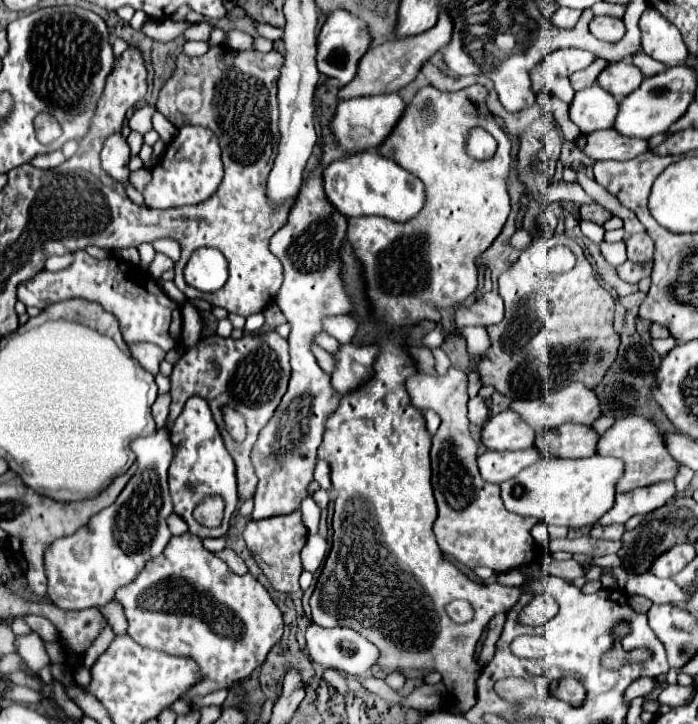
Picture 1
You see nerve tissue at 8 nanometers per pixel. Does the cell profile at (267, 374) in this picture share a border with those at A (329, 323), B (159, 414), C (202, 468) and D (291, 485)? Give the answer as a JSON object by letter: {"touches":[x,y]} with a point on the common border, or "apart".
{"A":"apart","B":{"touches":[169,408]},"C":{"touches":[229,453]},"D":{"touches":[255,442]}}

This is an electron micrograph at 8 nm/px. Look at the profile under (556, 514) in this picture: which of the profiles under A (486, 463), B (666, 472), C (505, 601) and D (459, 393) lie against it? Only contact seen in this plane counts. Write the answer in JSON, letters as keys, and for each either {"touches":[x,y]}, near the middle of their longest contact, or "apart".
{"A":{"touches":[521,470]},"B":{"touches":[620,460]},"C":"apart","D":{"touches":[512,511]}}

